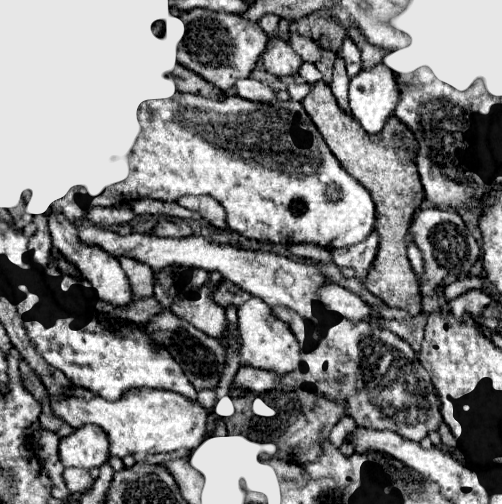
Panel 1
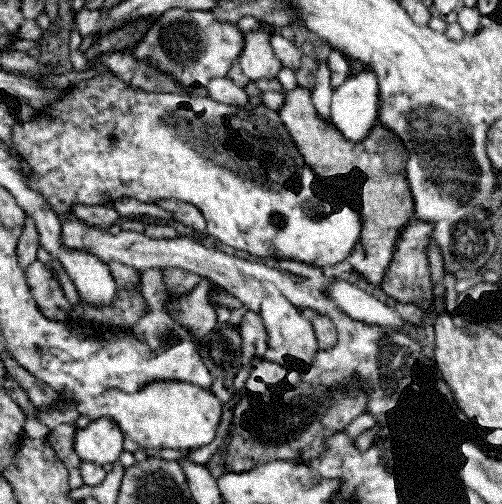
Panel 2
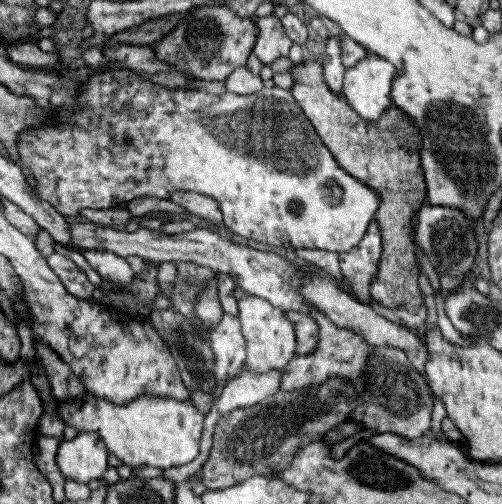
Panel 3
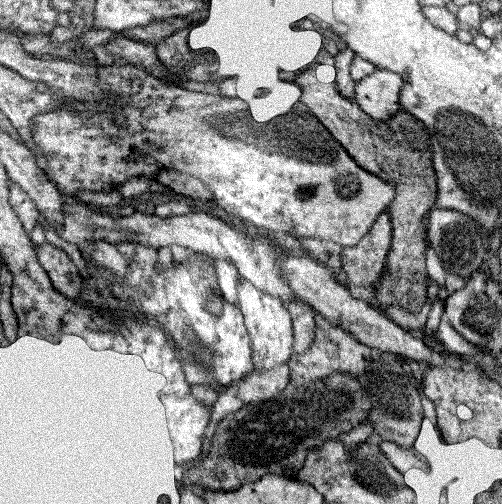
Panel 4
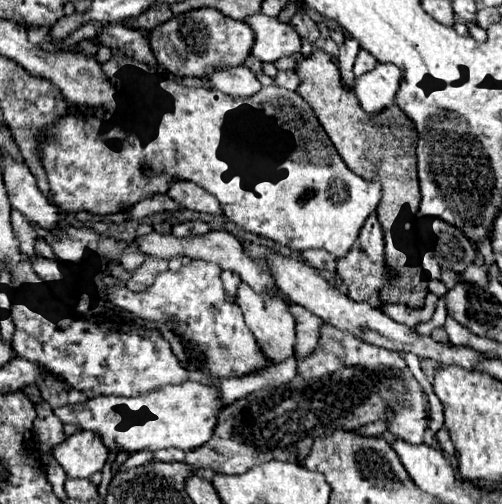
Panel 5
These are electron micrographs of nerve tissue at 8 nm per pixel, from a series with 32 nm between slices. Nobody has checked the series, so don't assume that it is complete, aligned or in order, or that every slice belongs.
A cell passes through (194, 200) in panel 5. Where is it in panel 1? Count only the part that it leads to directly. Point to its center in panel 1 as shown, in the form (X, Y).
(205, 206)

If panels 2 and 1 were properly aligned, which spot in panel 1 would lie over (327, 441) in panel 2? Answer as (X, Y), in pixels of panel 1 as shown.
(315, 442)

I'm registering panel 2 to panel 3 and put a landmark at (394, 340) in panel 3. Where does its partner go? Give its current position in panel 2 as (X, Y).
(407, 332)

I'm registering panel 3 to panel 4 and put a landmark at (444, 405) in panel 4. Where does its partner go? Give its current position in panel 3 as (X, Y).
(453, 396)

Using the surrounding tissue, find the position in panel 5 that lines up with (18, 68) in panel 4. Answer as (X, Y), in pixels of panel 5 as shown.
(23, 60)

